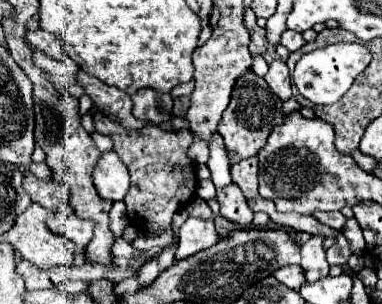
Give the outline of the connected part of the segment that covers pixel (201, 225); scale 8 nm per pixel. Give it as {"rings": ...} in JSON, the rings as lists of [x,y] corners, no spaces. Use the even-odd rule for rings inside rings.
{"rings":[[[188,217],[186,223],[180,227],[180,233],[178,233],[176,259],[186,259],[186,257],[190,257],[202,249],[212,247],[214,243],[218,243],[218,233],[216,233],[214,221]]]}

